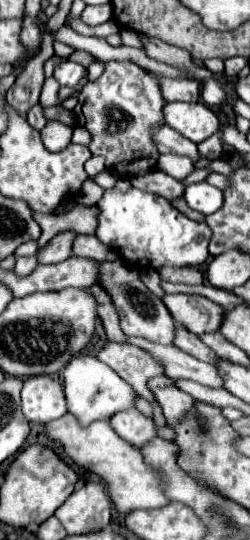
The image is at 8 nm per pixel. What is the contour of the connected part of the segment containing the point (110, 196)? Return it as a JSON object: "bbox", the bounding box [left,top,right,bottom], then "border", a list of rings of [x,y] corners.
{"bbox":[97,189,211,267],"border":[[[107,189],[101,201],[97,237],[117,251],[121,257],[129,259],[135,267],[197,267],[209,257],[207,245],[211,239],[211,229],[207,223],[197,223],[173,207],[171,201],[147,193],[141,189],[129,189],[121,193],[117,189]]]}

